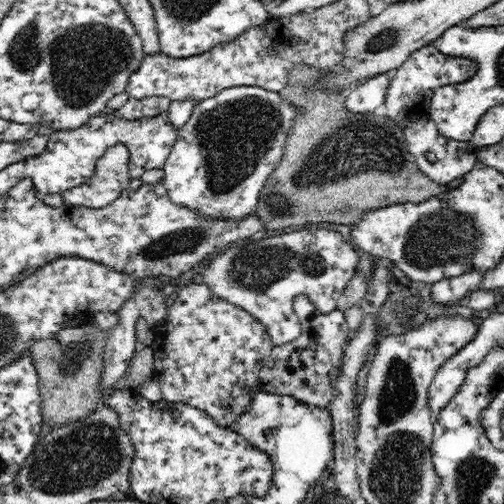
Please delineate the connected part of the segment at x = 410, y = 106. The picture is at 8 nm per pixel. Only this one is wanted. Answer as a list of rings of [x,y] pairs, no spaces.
[[[426,45],[413,52],[402,66],[396,68],[396,75],[389,82],[385,105],[387,117],[402,129],[416,120],[429,116],[429,105],[435,89],[446,84],[466,82],[477,74],[478,61],[469,57],[448,56],[433,45]]]

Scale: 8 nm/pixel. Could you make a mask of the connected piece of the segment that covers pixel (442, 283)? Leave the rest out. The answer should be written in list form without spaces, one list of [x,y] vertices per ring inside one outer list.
[[[471,266],[465,273],[435,282],[431,288],[432,301],[449,309],[455,301],[458,302],[466,297],[470,290],[478,288],[483,279],[483,273],[476,266]]]

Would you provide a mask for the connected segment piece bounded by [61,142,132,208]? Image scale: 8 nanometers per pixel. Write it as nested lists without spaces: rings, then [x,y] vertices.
[[[119,142],[110,146],[98,158],[94,172],[84,184],[61,192],[65,204],[104,208],[114,202],[129,187],[128,183],[132,179],[128,172],[129,156],[125,144]]]

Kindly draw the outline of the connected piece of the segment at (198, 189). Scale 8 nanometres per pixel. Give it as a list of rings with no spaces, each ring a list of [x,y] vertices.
[[[235,85],[234,87],[223,89],[222,92],[216,93],[215,96],[197,101],[191,117],[179,128],[178,138],[171,148],[169,157],[163,165],[165,176],[162,183],[168,191],[171,202],[178,207],[186,207],[188,210],[195,211],[195,214],[198,214],[200,218],[222,220],[242,220],[248,218],[250,214],[253,214],[257,209],[263,186],[266,184],[266,180],[268,180],[270,173],[281,159],[288,133],[298,114],[300,114],[299,110],[297,110],[297,108],[292,108],[278,93],[258,87],[258,85]]]

